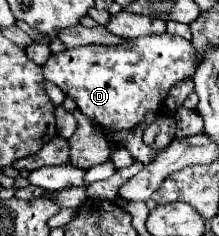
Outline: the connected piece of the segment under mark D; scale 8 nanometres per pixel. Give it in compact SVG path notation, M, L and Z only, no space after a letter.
M160 34L126 40L116 48L84 46L52 54L48 64L44 64L44 78L70 96L96 126L116 132L136 128L146 120L148 112L162 114L170 88L182 80L192 80L196 64L198 54L190 40Z

